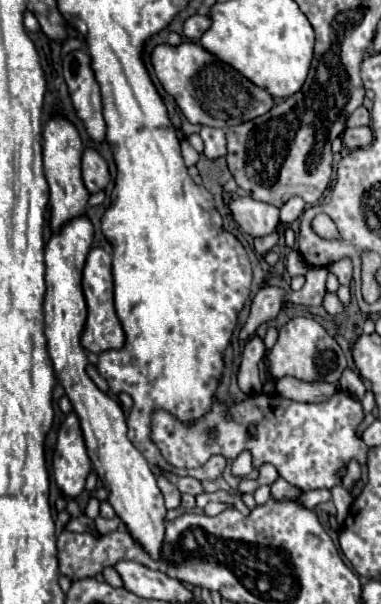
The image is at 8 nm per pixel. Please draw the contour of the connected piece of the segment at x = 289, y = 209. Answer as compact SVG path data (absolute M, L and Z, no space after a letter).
M292 197L288 203L282 205L280 209L280 225L292 225L292 221L296 221L306 205L298 205L298 197Z

